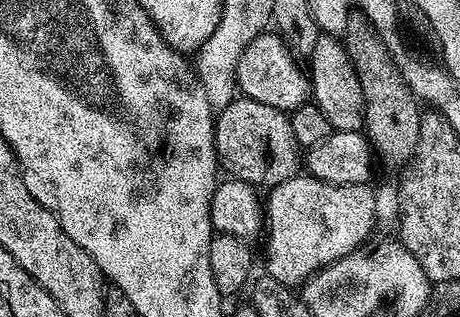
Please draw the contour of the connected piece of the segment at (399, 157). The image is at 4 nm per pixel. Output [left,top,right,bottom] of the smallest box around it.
[344,17,424,167]

